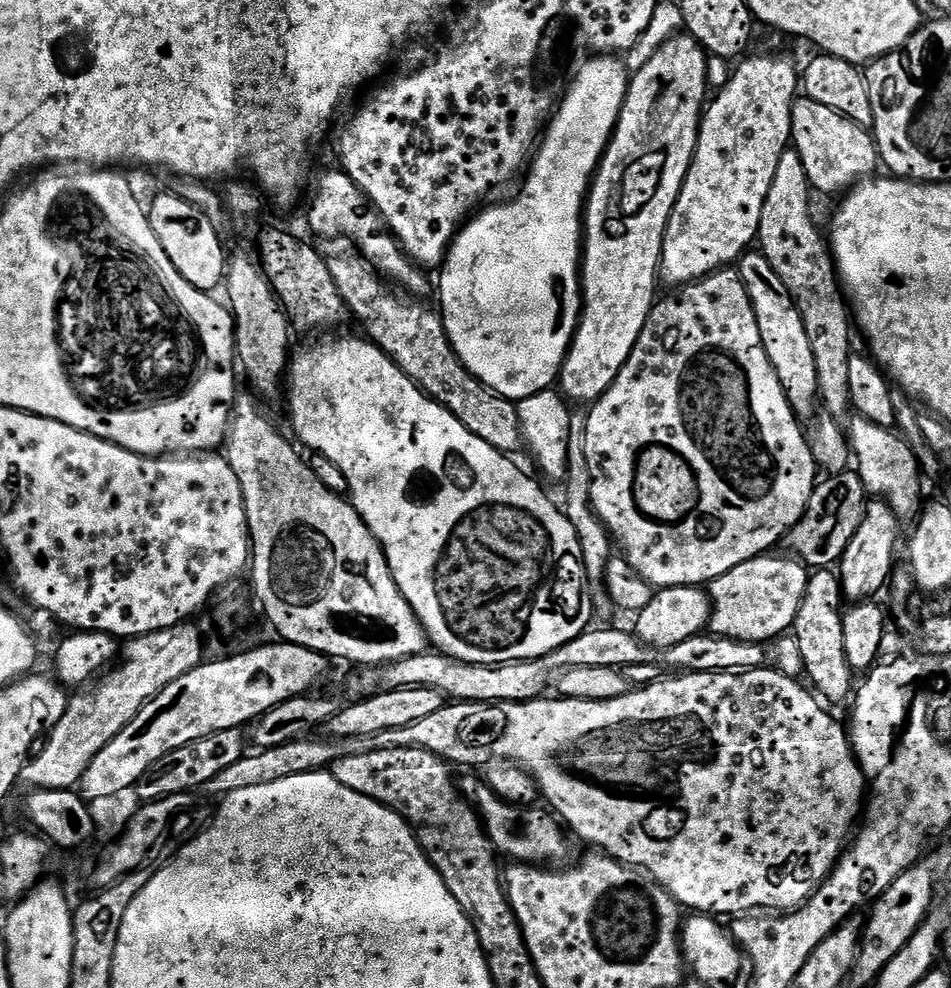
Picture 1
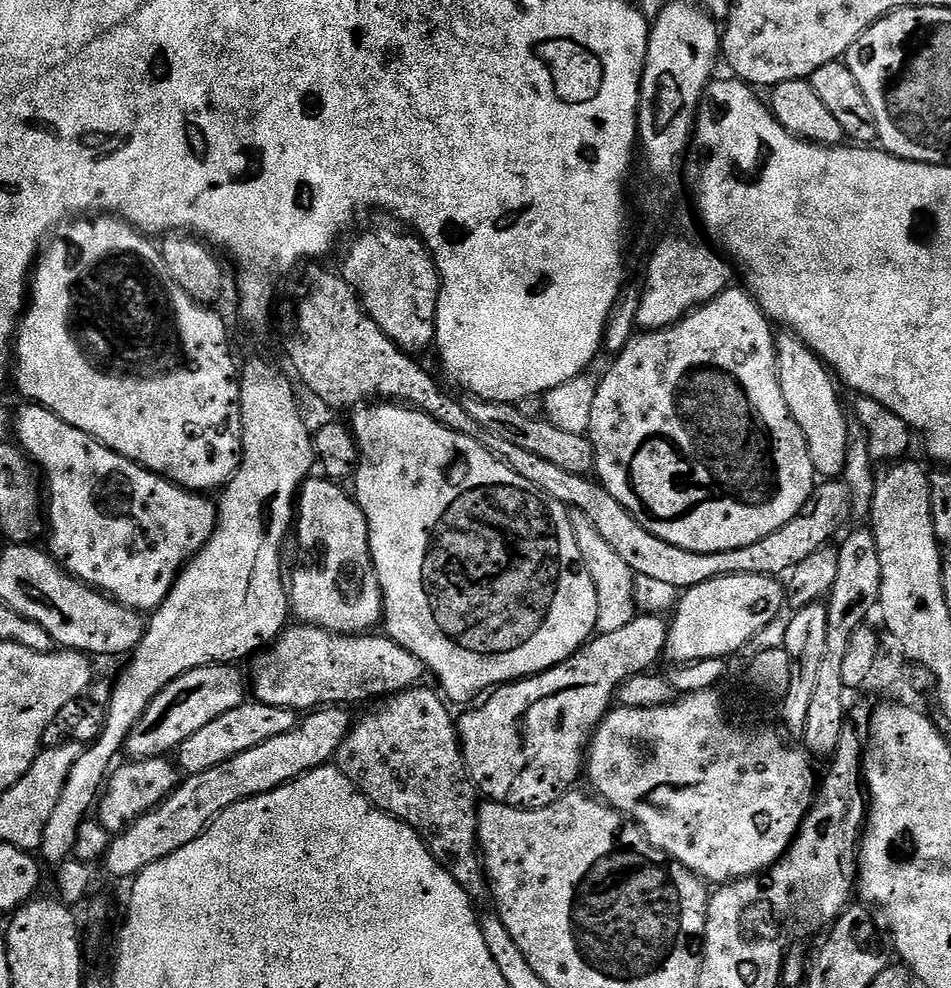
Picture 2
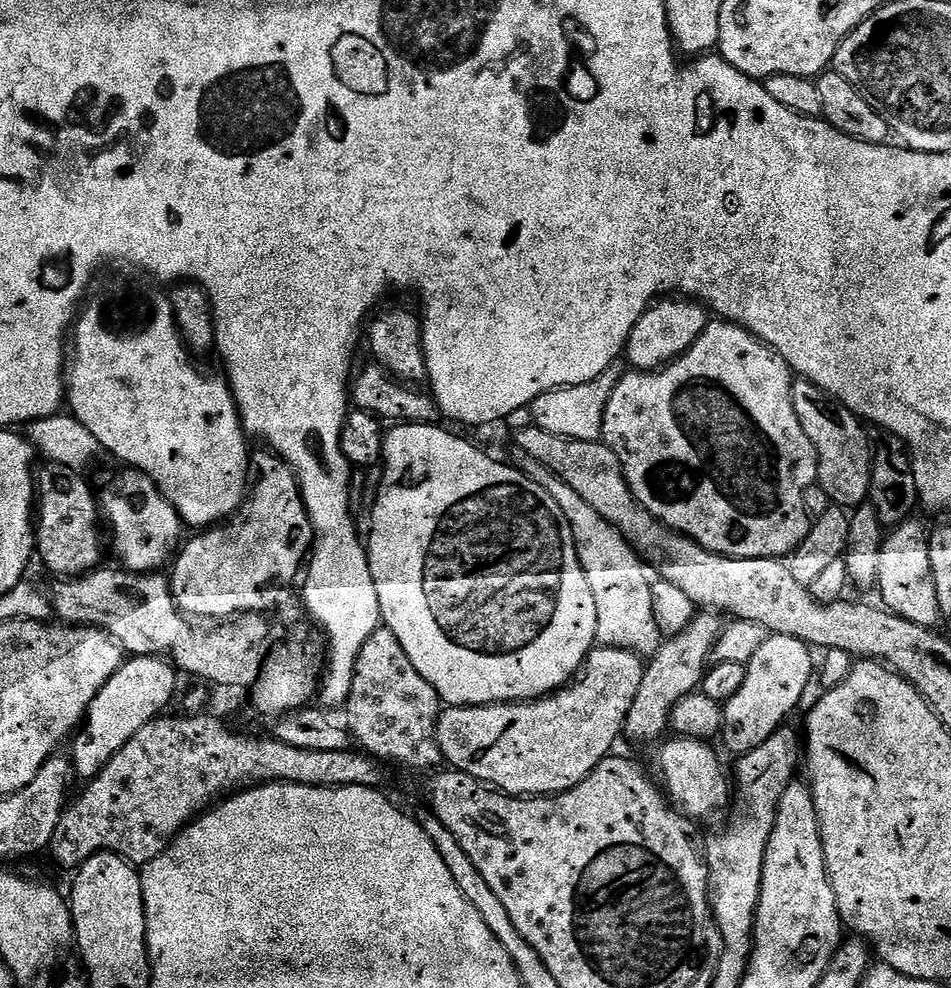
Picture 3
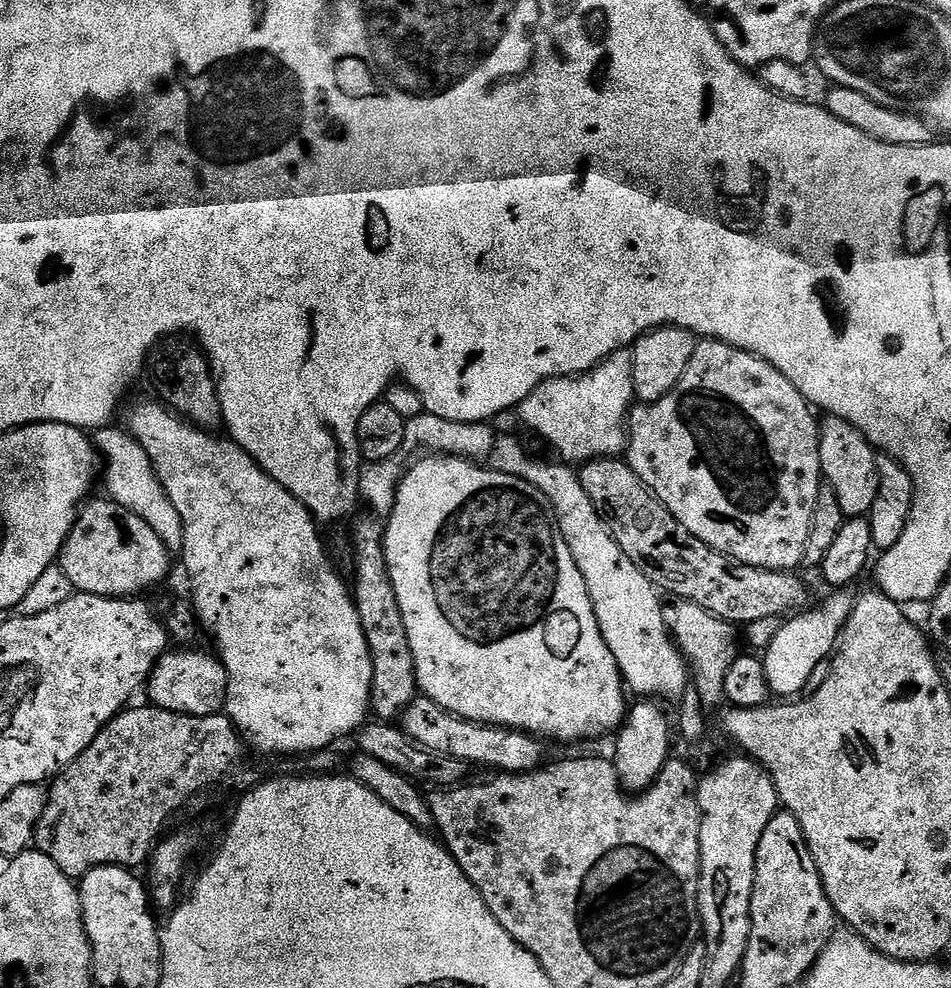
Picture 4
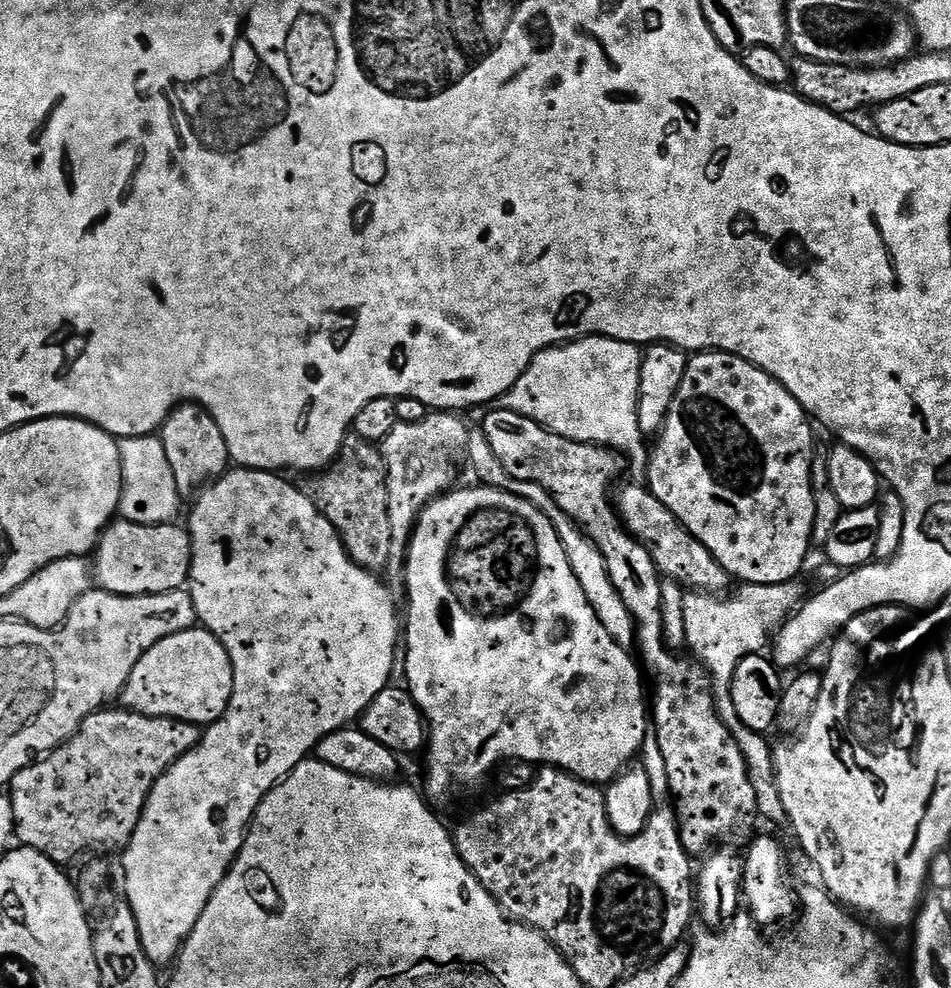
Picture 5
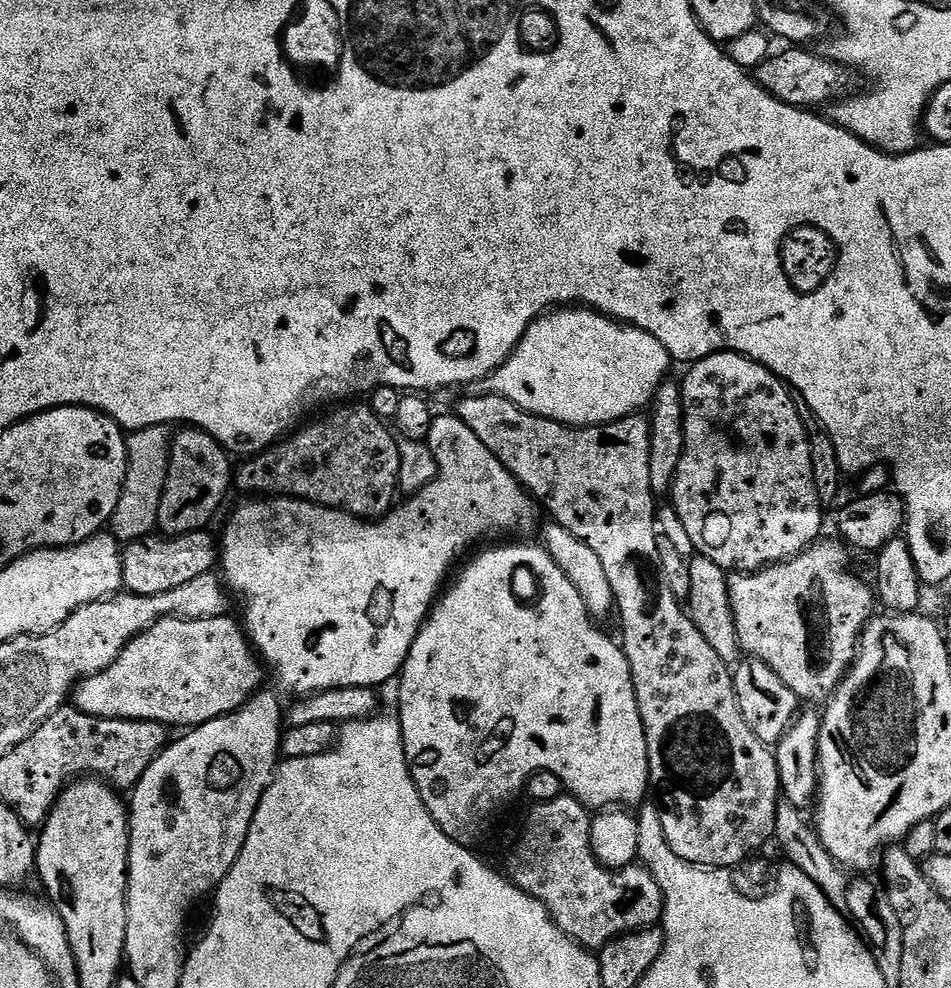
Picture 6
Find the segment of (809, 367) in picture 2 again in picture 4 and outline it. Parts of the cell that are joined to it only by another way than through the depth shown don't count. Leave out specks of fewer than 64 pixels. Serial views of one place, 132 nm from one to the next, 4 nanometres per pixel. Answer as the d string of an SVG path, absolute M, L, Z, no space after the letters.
M825 415L820 425L820 475L830 491L831 499L842 506L845 517L864 518L872 511L874 498L878 498L876 473L877 449L850 422L840 416Z

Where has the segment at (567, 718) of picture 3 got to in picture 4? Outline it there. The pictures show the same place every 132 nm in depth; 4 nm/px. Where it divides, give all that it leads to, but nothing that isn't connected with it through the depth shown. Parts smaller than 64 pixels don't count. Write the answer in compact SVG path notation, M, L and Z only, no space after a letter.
M418 696L411 706L405 708L401 725L407 736L414 738L420 745L434 750L439 756L448 756L464 762L486 764L508 774L528 772L541 763L541 744L534 736L517 729L497 728L495 725L474 723L463 719L438 706L432 699Z

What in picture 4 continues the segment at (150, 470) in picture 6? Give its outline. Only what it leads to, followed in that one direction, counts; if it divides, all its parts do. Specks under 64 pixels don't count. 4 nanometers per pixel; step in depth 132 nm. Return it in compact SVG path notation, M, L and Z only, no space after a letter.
M116 426L97 429L92 440L103 461L106 460L106 488L111 498L124 509L136 512L135 515L151 525L162 540L172 541L175 530L176 533L178 530L178 517L141 444Z

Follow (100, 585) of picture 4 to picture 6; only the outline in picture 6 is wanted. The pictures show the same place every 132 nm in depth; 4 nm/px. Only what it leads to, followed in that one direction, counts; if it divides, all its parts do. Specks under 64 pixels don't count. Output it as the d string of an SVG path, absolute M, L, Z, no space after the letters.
M201 530L184 536L149 536L129 543L123 551L125 589L136 596L162 594L190 582L199 575L215 569L219 561L219 545L215 535Z

